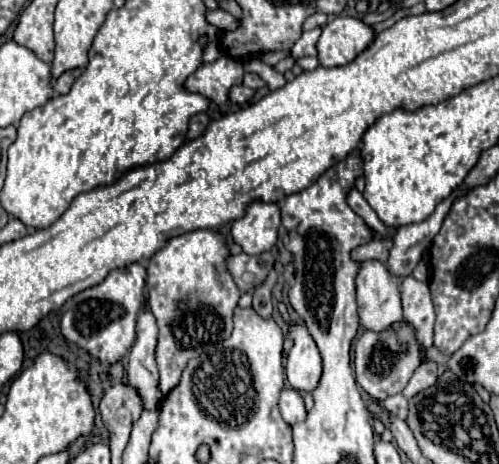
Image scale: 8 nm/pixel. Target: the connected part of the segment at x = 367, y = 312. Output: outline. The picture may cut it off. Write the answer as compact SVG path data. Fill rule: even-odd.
M363 261L357 275L359 319L367 331L385 331L395 323L403 323L399 299L401 279L393 277L381 261Z

